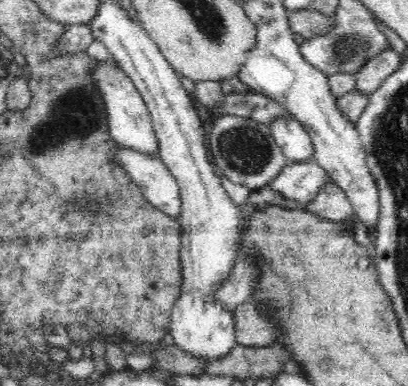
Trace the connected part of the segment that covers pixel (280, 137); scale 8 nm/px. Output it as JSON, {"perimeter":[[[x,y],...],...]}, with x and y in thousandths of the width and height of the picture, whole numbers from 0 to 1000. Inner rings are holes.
{"perimeter":[[[701,293],[689,306],[674,306],[669,321],[657,326],[672,368],[713,422],[767,412],[762,355],[723,303]]]}

